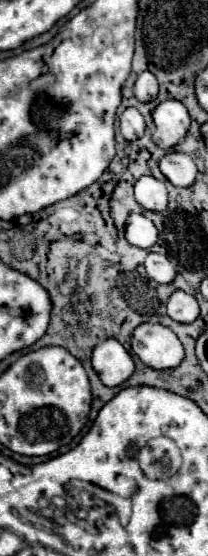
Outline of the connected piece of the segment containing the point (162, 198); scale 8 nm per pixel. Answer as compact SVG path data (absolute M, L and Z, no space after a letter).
M150 175L140 177L134 185L136 201L148 211L164 211L168 207L168 191L166 185Z

